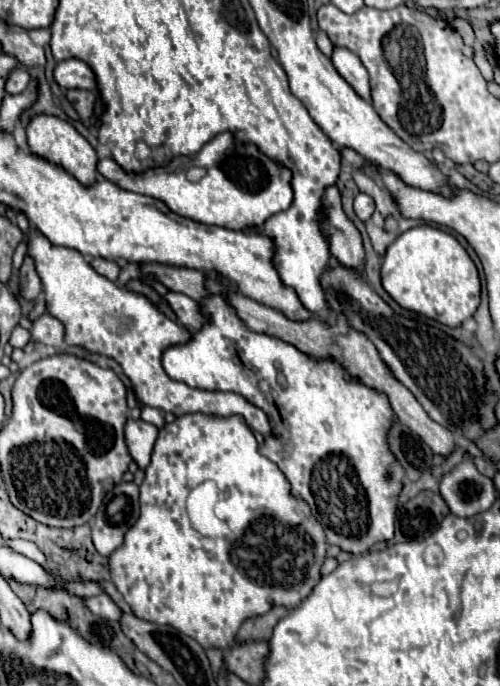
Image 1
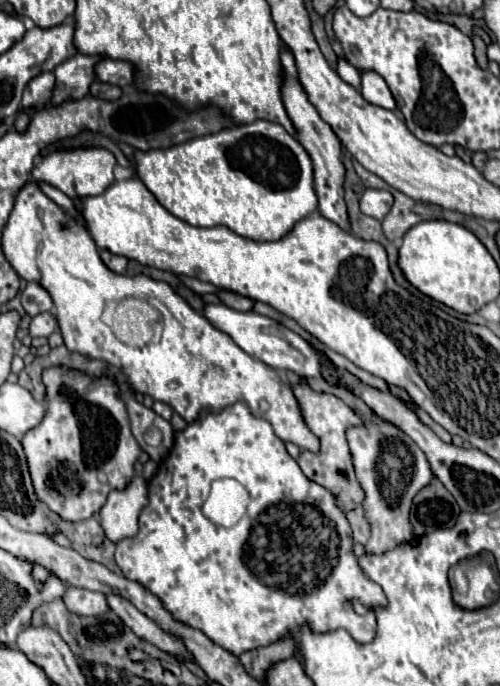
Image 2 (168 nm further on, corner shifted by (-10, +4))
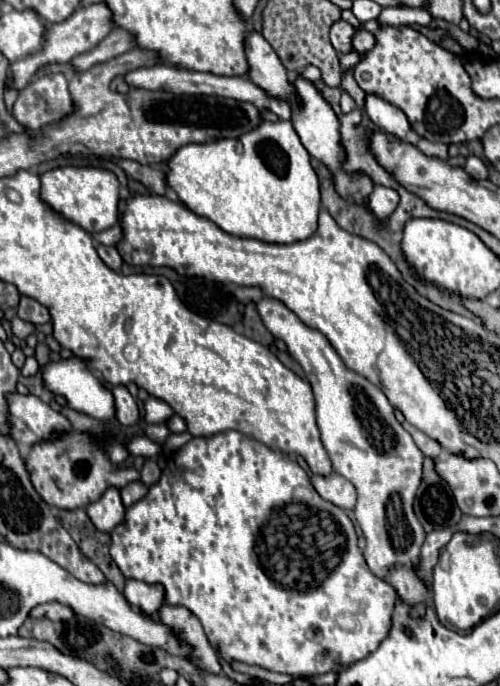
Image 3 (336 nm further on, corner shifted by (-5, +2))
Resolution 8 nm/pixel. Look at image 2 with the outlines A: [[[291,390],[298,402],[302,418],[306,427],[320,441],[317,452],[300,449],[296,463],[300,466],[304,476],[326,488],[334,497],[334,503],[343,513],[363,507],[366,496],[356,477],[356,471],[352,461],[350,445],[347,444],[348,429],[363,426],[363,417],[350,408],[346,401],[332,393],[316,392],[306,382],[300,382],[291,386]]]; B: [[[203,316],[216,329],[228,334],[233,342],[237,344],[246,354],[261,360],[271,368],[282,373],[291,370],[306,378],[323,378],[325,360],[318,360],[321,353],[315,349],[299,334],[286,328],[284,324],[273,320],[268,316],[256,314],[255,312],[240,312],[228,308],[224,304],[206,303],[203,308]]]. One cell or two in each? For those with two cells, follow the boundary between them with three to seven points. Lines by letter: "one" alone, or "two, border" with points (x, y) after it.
A: one
B: one

